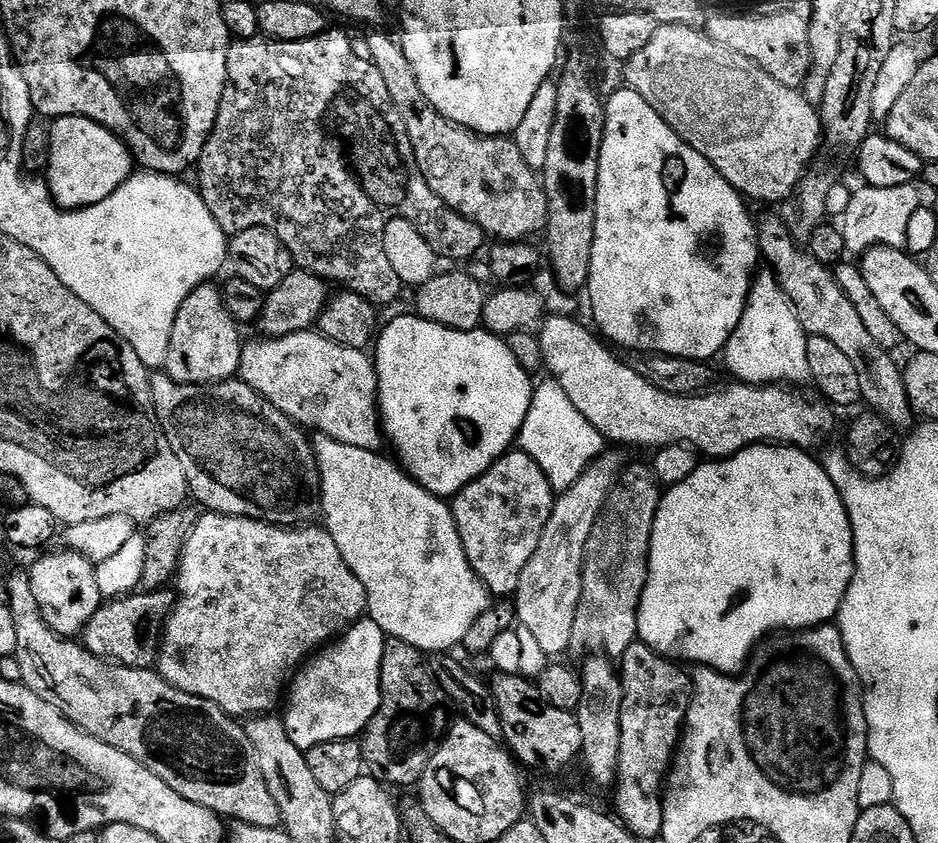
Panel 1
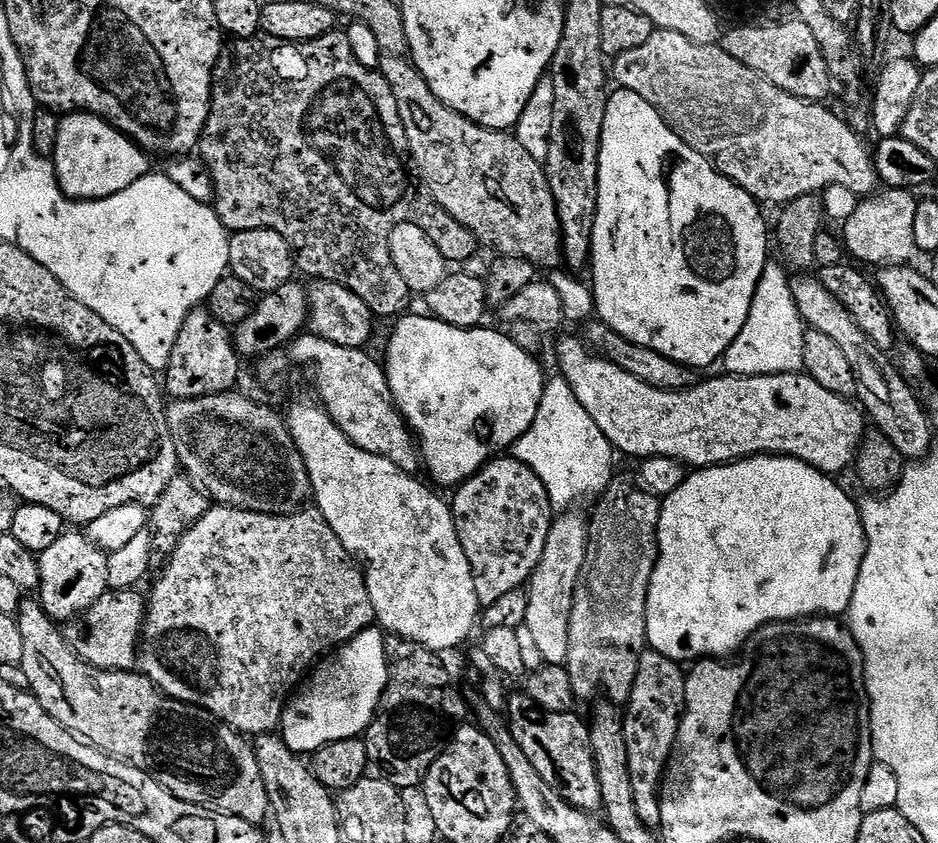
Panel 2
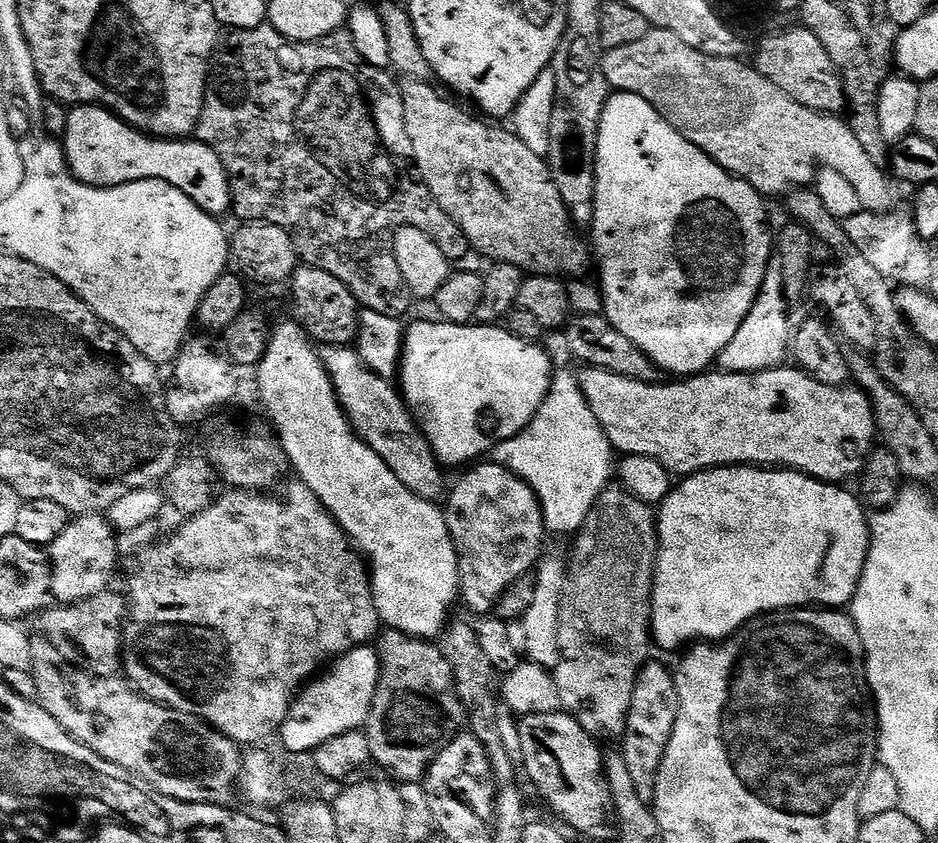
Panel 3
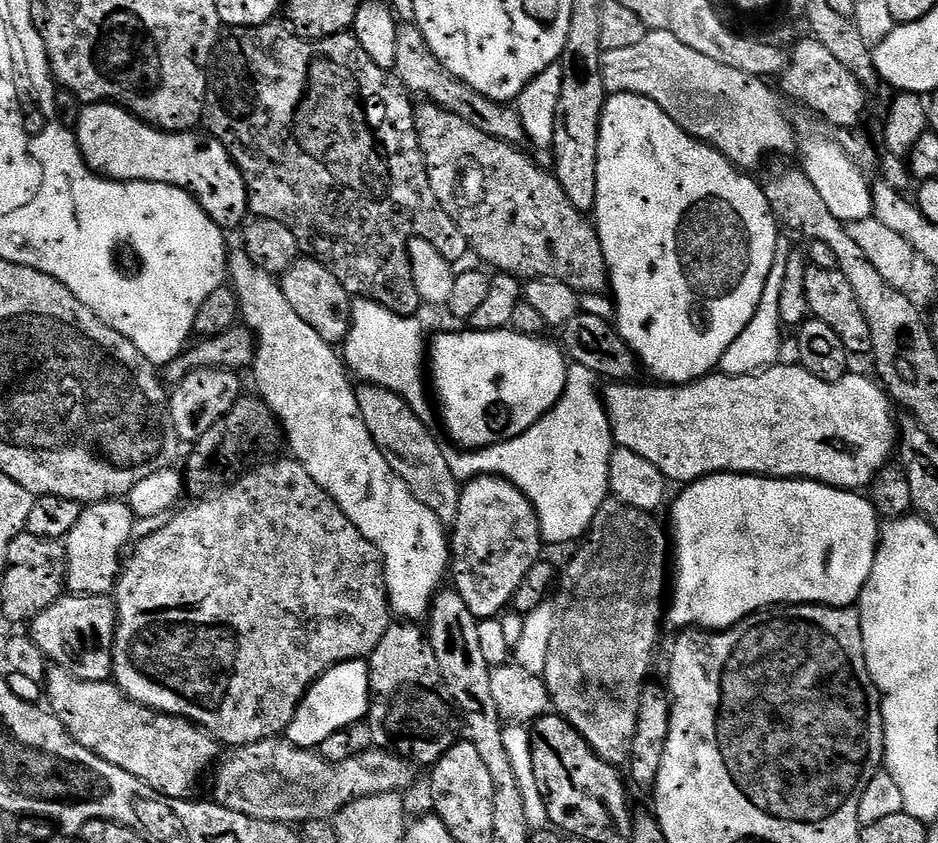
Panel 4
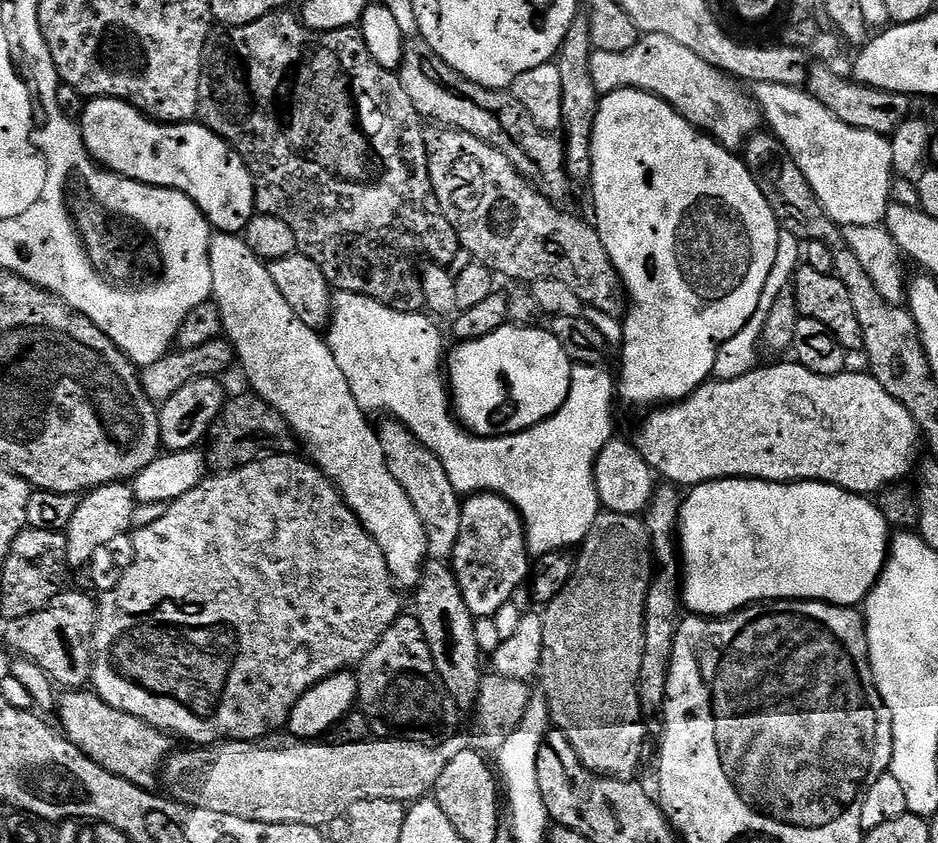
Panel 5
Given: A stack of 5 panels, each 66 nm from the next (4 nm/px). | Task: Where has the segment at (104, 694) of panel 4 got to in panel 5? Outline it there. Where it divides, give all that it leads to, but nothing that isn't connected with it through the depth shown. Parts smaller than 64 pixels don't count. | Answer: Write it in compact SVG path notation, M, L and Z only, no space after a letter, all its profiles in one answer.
M68 690L63 693L58 704L58 713L64 722L62 731L68 740L86 758L98 762L110 774L134 782L134 786L155 789L156 780L152 775L163 769L174 751L173 737L169 733L150 725L134 714L126 714L106 703L92 690Z

